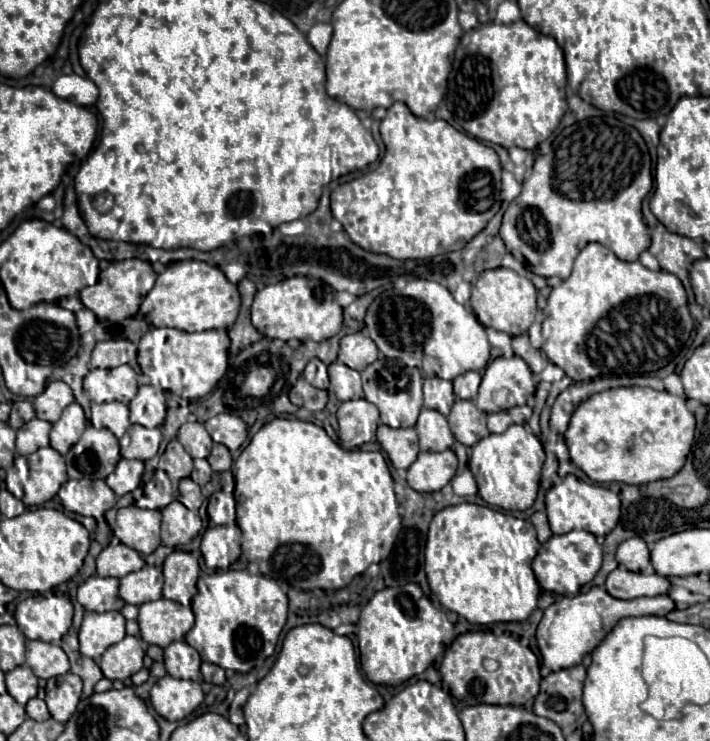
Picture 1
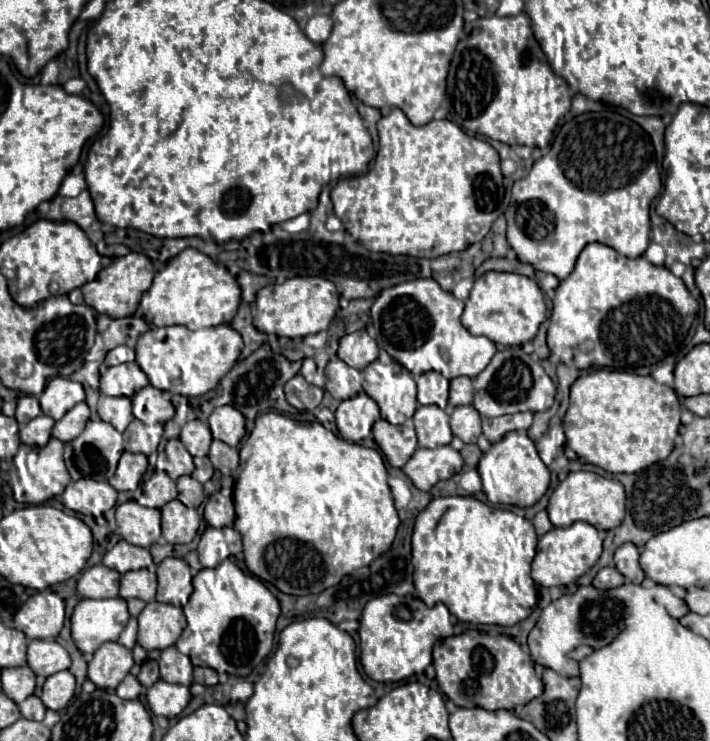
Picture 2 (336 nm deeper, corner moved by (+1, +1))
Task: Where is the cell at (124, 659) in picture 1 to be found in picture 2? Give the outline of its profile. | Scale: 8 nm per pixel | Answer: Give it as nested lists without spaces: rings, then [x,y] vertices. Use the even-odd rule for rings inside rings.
[[[105,642],[93,654],[87,678],[97,688],[115,690],[121,684],[121,680],[129,674],[131,666],[133,666],[131,650],[127,650],[119,642]]]

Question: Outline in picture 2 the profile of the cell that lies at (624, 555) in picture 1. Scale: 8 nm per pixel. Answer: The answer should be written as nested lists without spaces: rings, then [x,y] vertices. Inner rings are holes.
[[[629,542],[619,546],[619,550],[615,552],[615,568],[625,576],[627,582],[641,584],[645,578],[641,566],[639,566],[639,550],[637,550],[637,546],[631,546]]]

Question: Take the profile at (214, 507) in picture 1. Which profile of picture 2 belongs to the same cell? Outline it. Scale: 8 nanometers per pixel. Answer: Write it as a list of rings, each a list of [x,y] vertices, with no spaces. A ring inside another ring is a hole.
[[[223,478],[223,484],[225,484],[223,490],[209,496],[209,500],[205,504],[205,520],[213,528],[233,526],[235,520],[234,502],[229,494],[229,490],[233,488],[233,480]],[[229,482],[231,482],[231,486],[229,486]]]

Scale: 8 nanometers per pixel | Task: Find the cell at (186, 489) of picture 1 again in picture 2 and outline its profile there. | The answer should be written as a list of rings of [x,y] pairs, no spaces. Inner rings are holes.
[[[181,476],[177,480],[177,490],[177,499],[189,508],[199,508],[199,504],[205,500],[203,484],[191,476]]]

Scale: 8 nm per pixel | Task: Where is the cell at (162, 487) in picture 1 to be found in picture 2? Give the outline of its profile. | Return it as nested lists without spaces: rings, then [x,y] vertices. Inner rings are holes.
[[[155,472],[149,480],[145,480],[141,484],[141,496],[139,498],[137,498],[137,492],[135,492],[135,500],[141,506],[147,506],[147,508],[163,508],[167,502],[171,502],[175,498],[177,498],[177,486],[175,486],[175,482],[165,472]]]

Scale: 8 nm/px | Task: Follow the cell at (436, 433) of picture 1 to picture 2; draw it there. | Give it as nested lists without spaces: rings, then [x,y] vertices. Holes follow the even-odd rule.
[[[419,406],[413,414],[415,432],[421,448],[437,448],[451,442],[449,416],[439,406]]]

